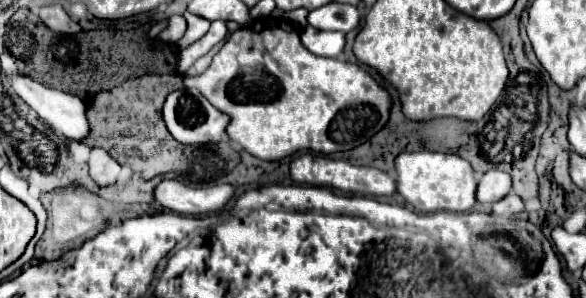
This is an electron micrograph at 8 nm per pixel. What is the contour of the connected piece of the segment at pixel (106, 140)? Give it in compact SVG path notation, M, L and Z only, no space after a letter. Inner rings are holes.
M170 73L142 75L128 79L120 87L114 87L110 91L100 91L86 113L90 121L90 135L84 139L84 145L106 149L112 159L140 173L142 179L174 173L178 175L178 179L192 187L204 187L220 181L224 177L224 157L220 155L220 149L216 149L214 145L186 147L182 143L174 143L174 139L170 139L170 133L166 131L160 111L166 95L180 87L184 87L182 77L178 73Z

